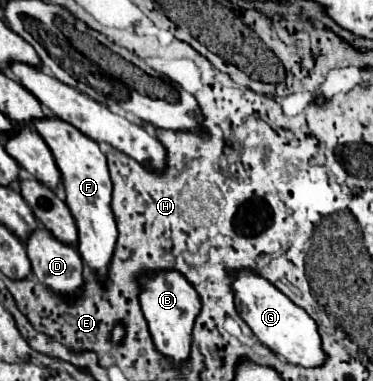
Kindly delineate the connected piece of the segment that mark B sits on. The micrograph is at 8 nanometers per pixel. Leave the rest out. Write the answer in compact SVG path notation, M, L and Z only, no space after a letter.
M148 271L136 277L136 283L140 287L140 307L144 313L144 319L148 321L148 329L152 335L152 341L156 349L164 355L168 355L172 361L180 363L188 357L190 353L190 335L192 335L192 325L196 315L200 313L202 301L196 289L186 281L186 277L176 271Z

